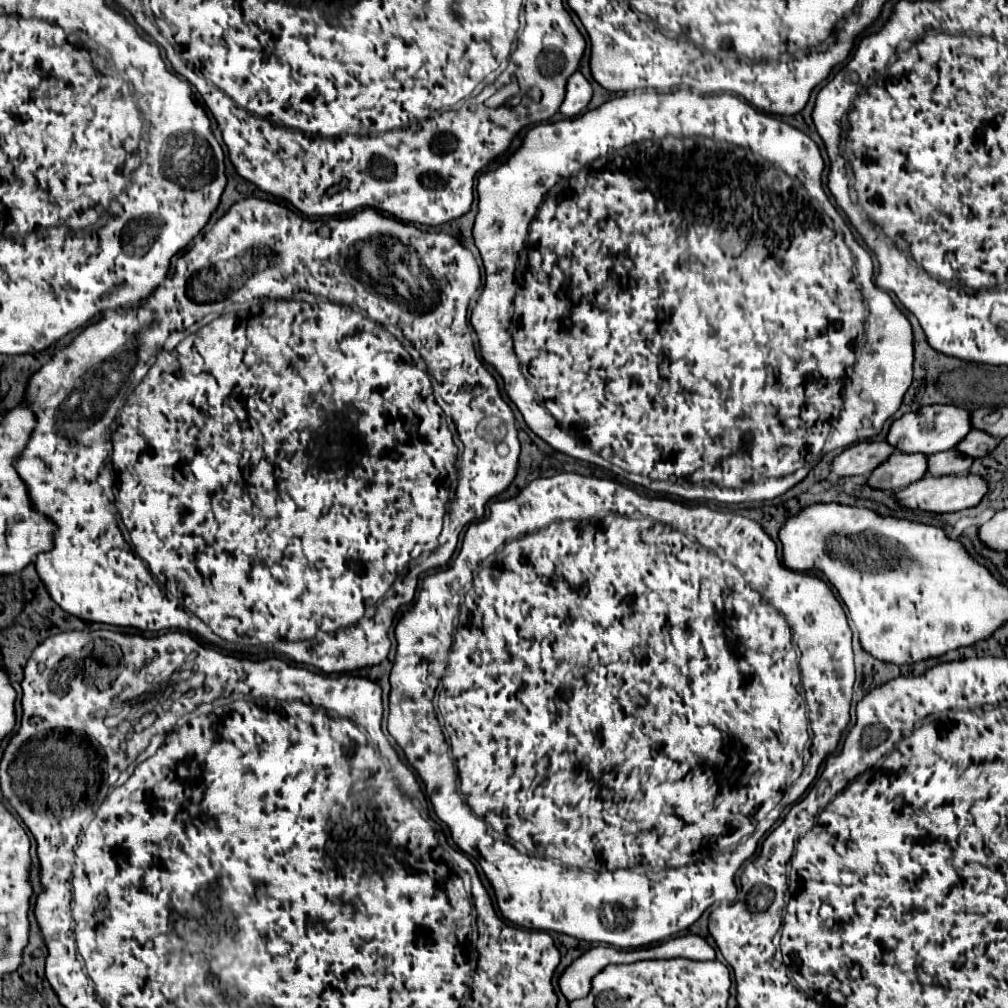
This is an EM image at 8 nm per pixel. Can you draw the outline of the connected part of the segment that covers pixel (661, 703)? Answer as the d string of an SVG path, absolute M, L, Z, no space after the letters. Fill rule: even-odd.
M565 472L565 474L551 476L551 478L533 480L527 488L521 490L521 494L517 494L515 498L505 500L505 502L495 502L495 504L489 506L489 510L491 512L489 512L487 518L477 520L477 522L473 522L467 528L461 552L455 558L455 562L448 568L435 572L435 574L431 574L431 576L427 576L423 580L423 588L421 588L421 592L417 596L417 602L413 602L413 606L401 616L401 620L399 620L399 624L395 628L397 656L395 656L395 664L393 664L391 678L389 678L391 680L391 694L389 694L387 730L395 738L395 742L403 748L403 752L405 752L405 756L407 756L407 760L412 766L411 768L425 782L425 790L427 790L427 796L429 796L429 800L431 800L431 804L435 808L435 814L449 826L455 844L463 852L467 852L467 854L471 854L471 856L475 856L479 860L485 876L489 878L489 882L495 888L499 910L509 922L513 922L517 926L523 926L523 928L555 930L555 932L563 932L563 934L569 934L569 936L585 940L585 942L603 942L603 944L611 944L611 946L625 948L625 950L629 950L629 948L637 950L637 948L645 948L649 944L667 940L669 936L673 936L673 934L689 928L693 922L697 922L701 918L701 914L711 904L723 902L723 900L727 900L727 902L735 900L735 896L737 896L735 872L755 852L759 838L777 822L783 809L789 804L793 804L795 800L799 800L799 796L814 782L825 758L831 752L835 752L835 748L837 748L839 740L841 740L841 732L849 724L849 706L847 704L851 702L851 692L853 692L853 682L855 682L855 666L853 666L853 650L851 650L851 628L847 624L847 616L845 616L841 604L837 602L837 598L833 596L831 588L825 582L821 582L817 576L799 574L799 572L793 572L793 570L785 568L777 560L775 542L763 532L763 528L757 522L753 522L753 520L749 520L749 518L732 511L711 509L706 504L691 506L667 498L649 498L649 496L638 494L636 490L627 488L621 483L617 483L617 481L601 480L601 478L595 478L595 476L581 476L581 474L573 474L573 472ZM461 590L467 590L467 592L465 592L465 602L459 608L461 594L463 594ZM441 676L443 676L443 690L441 690L441 696L439 696L439 712L443 716L443 728L445 728L445 732L449 736L453 756L449 754L449 744L447 744L447 740L445 740L445 736L441 732L439 720L437 720L435 710L433 710L433 696L435 696L435 690L437 690L437 684L439 684ZM809 729L813 730L810 759L807 764L803 764L803 748L810 740ZM453 758L455 758L455 762L459 766L459 782L461 782L459 788L465 794L465 798L457 790L457 766L455 766Z

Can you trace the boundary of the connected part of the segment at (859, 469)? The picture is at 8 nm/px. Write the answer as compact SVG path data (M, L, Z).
M859 442L851 448L847 448L841 456L837 456L833 460L831 470L837 476L867 476L869 472L873 472L877 466L881 466L881 462L885 462L885 458L889 458L889 454L899 452L895 446L891 448L889 442Z

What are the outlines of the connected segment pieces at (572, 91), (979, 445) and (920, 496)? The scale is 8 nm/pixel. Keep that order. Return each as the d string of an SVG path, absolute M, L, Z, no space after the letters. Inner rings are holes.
M577 70L575 74L571 74L567 82L567 96L561 104L561 114L567 118L581 114L581 110L585 110L587 104L591 102L591 96L593 96L593 88L589 80L581 74L581 70Z
M971 430L959 444L957 450L961 454L973 456L973 458L981 458L985 454L989 454L989 450L993 450L993 446L997 444L997 438L987 438L987 434L981 434L981 430Z
M963 474L963 476L925 476L923 480L911 484L909 488L897 492L897 500L913 510L927 510L927 512L957 512L957 510L965 510L965 508L973 508L977 506L983 496L989 492L989 486L985 482L985 478L981 478L979 474Z

